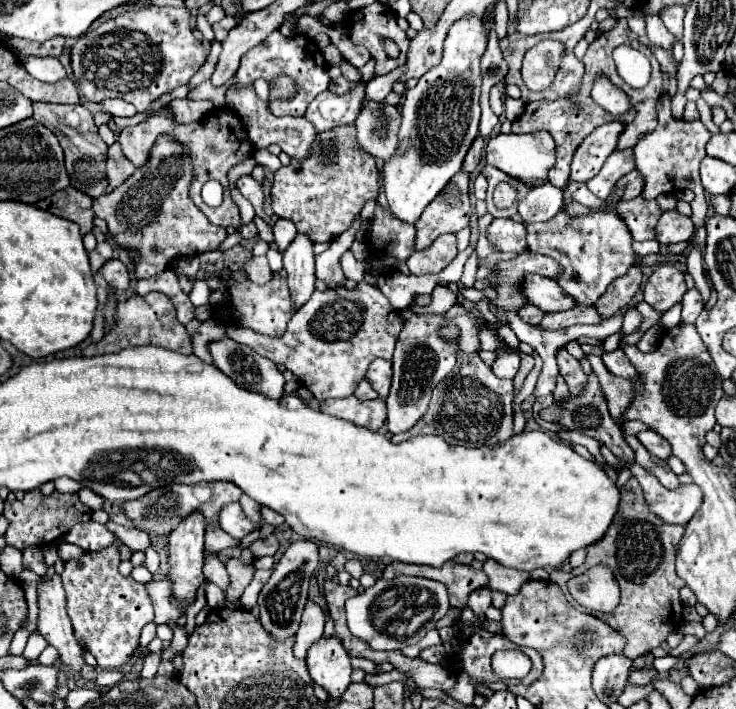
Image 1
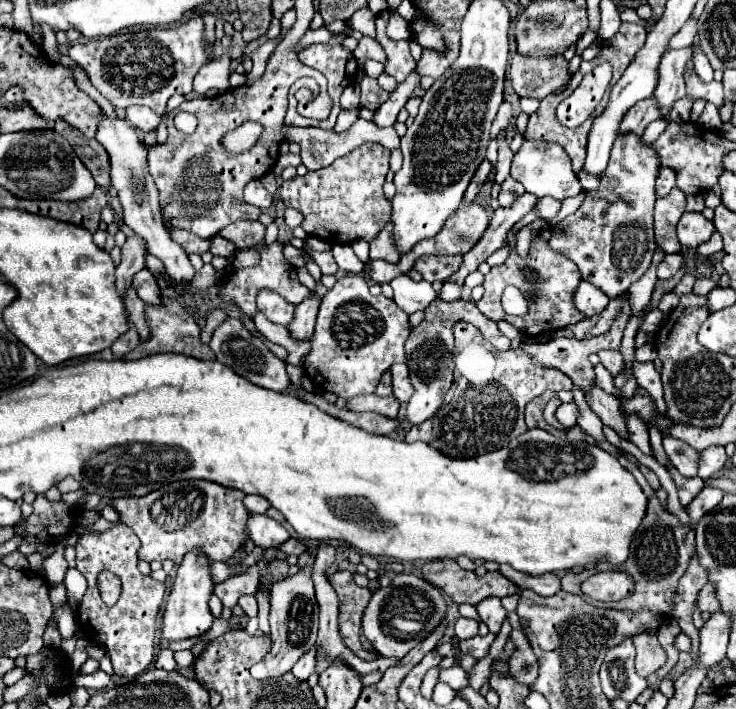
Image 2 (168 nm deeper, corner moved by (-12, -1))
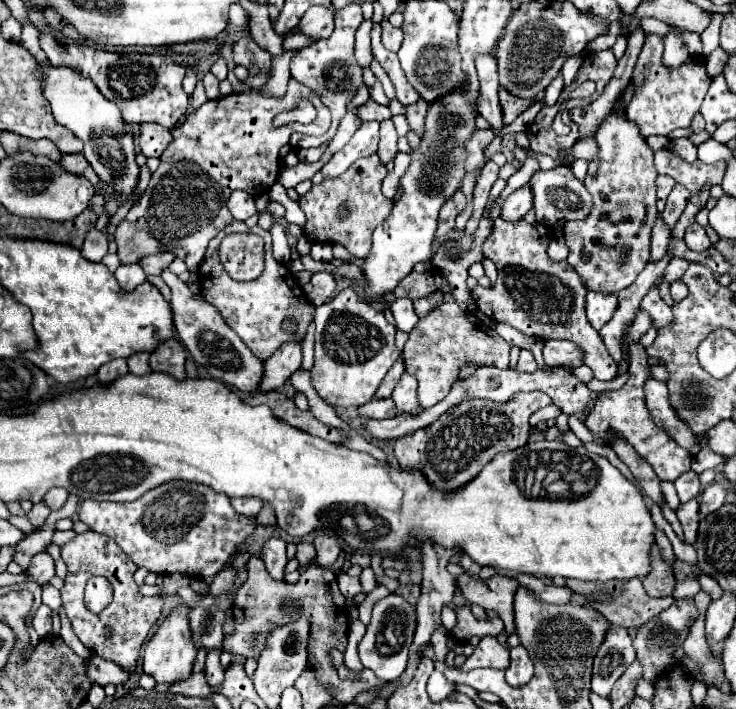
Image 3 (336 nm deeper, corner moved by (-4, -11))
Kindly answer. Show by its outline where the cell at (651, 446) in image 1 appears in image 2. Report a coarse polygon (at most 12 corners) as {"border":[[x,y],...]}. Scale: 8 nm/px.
{"border":[[664,437],[670,463],[686,477],[696,477],[698,451],[674,437]]}

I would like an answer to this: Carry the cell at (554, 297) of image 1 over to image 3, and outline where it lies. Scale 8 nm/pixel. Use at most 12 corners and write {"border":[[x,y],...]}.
{"border":[[590,291],[586,315],[602,329],[618,307],[616,295]]}

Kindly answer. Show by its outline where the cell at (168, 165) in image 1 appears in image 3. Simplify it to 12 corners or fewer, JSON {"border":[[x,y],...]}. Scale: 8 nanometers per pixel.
{"border":[[164,251],[139,261],[146,275],[160,275],[174,255]]}

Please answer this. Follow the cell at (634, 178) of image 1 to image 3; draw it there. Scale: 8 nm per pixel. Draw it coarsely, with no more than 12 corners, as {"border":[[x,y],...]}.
{"border":[[658,177],[658,211],[664,211],[666,197],[676,181],[672,177]]}

